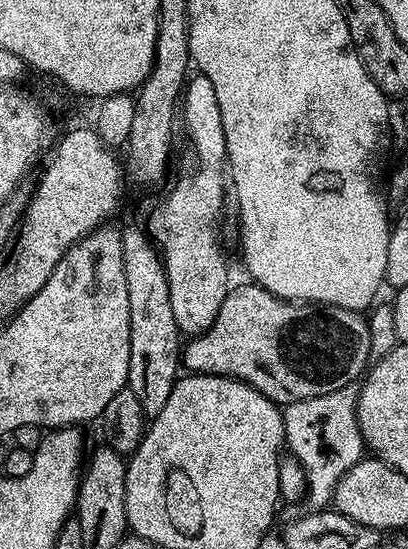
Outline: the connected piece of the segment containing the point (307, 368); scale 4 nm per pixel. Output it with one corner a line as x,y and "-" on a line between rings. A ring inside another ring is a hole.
247,283
248,285
240,285
229,288
226,299
222,303
222,307
218,311
218,319
214,319
214,323
204,333
197,333
191,338
192,341
183,346
182,349
182,365
184,365
189,374
193,373
216,373
220,377
235,377
237,381
245,381
247,385
253,385
258,392
266,395
266,399
276,402
277,405
283,407
301,401
302,399
314,399
318,395
330,395
334,391
344,389
346,386
361,380
362,374
369,368
370,360
373,356
372,344
370,343
370,331
368,330
368,322
355,309
339,309
333,305
322,305
319,307
305,307
300,303
291,301
282,301
279,297
275,297
272,293
267,293
261,285
255,283

